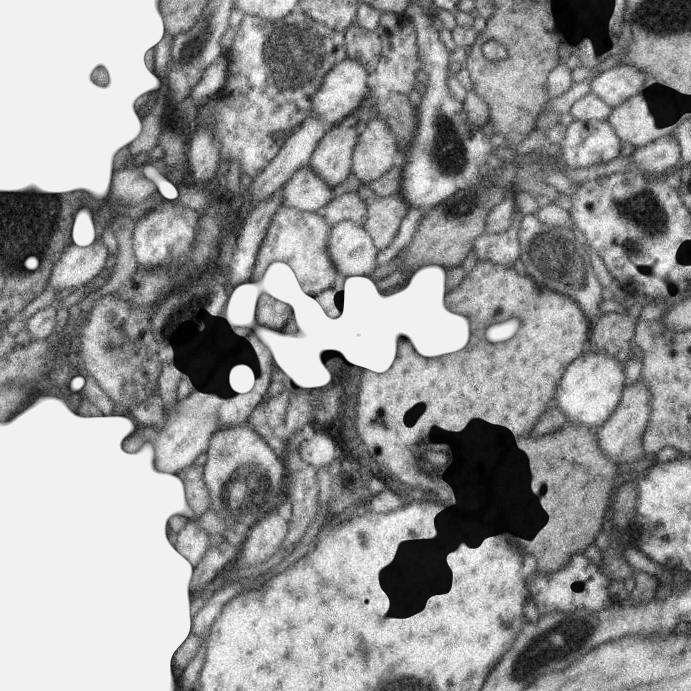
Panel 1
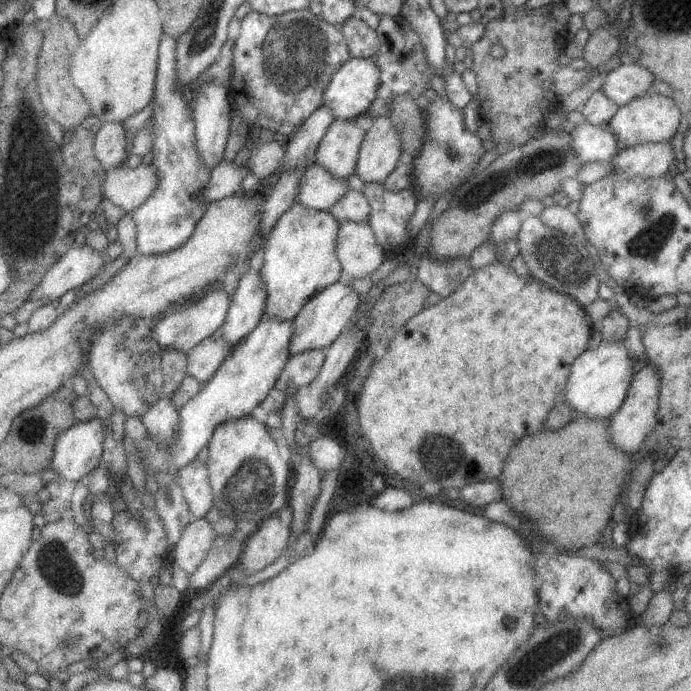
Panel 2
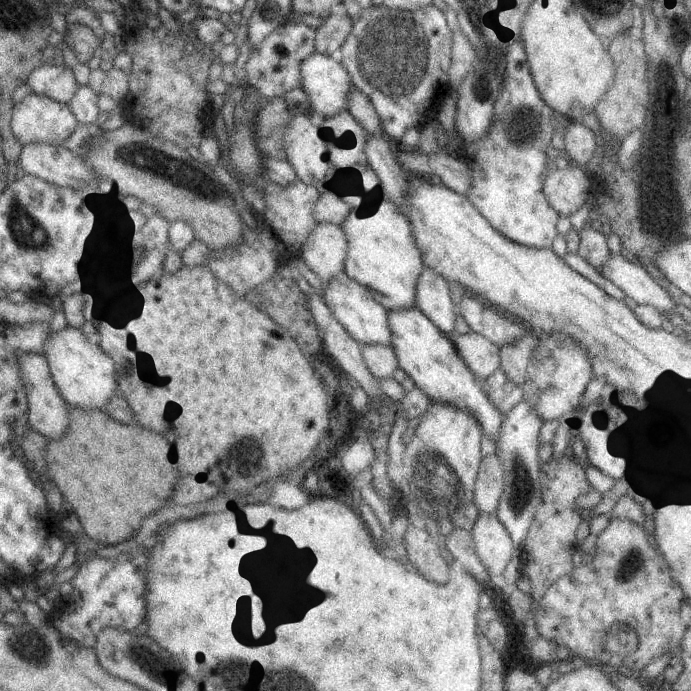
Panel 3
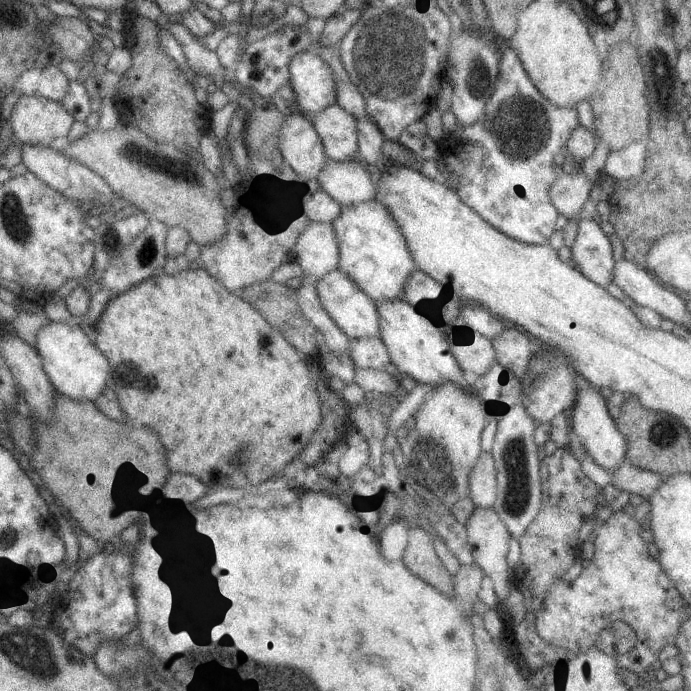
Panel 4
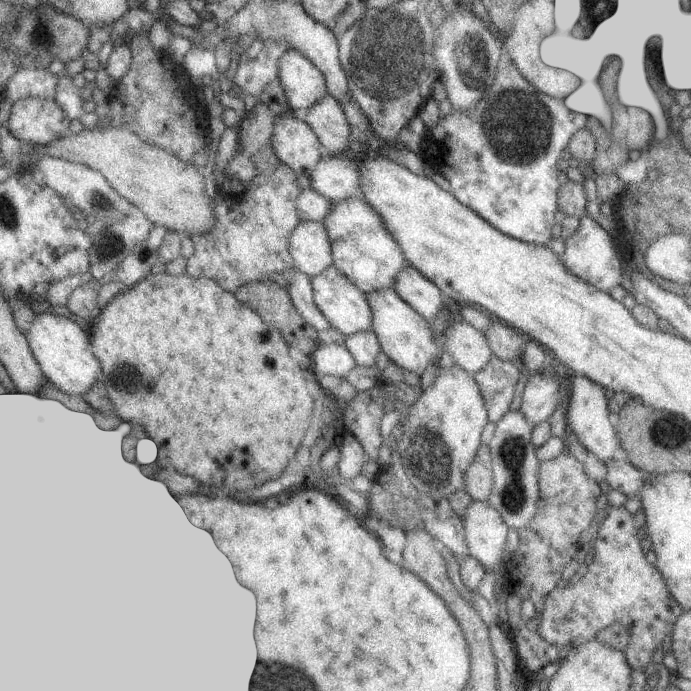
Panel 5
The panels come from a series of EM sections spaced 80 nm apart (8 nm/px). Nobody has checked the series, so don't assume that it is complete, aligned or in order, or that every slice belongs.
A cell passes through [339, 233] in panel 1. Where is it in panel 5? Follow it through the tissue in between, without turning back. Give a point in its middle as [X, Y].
[310, 247]

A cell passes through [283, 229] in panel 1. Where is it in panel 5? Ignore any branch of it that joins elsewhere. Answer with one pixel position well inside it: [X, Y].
[363, 250]

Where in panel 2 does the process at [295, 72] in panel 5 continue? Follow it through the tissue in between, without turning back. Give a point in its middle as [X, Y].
[352, 89]

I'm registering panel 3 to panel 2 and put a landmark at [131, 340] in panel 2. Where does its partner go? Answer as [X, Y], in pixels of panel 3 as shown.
[559, 340]

